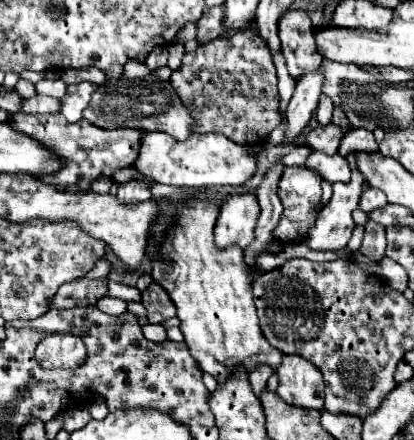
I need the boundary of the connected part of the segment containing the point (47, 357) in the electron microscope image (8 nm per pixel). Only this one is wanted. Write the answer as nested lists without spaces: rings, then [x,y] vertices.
[[[48,335],[36,349],[36,359],[46,369],[76,369],[86,359],[86,347],[76,335]]]

